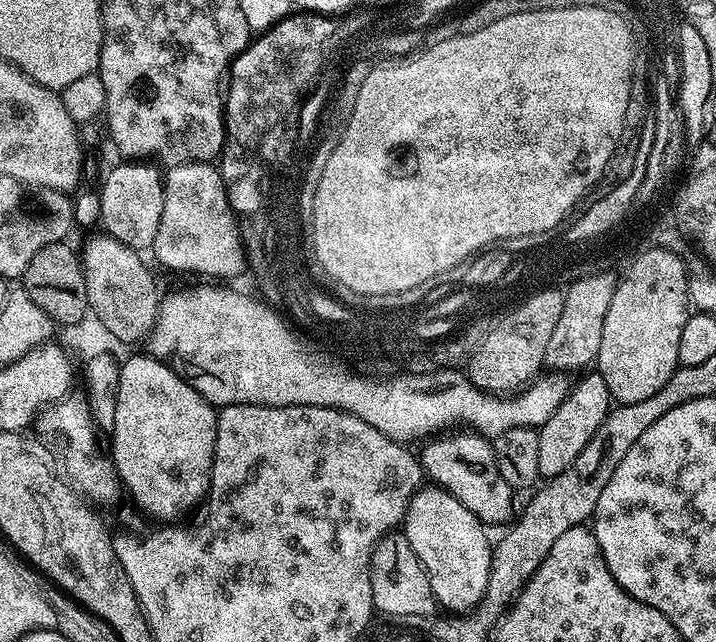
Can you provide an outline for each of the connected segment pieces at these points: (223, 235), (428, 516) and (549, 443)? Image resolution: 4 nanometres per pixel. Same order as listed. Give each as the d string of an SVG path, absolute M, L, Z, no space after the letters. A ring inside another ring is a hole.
M211 163L179 164L167 169L163 182L162 222L158 222L158 234L150 249L151 255L156 255L158 263L165 264L176 272L193 272L200 276L196 278L215 278L220 282L231 281L228 280L231 276L236 276L243 270L246 251L242 228L236 225L237 213L229 200L229 192L219 167Z
M424 486L413 492L408 501L402 531L430 578L430 590L437 605L459 614L471 612L484 596L494 547L480 519L445 488Z
M592 370L580 381L571 385L564 401L550 414L545 424L538 429L538 470L541 477L551 478L562 474L570 466L570 462L577 460L594 438L594 434L602 426L602 422L610 411L610 397L606 382L600 377L599 371Z

